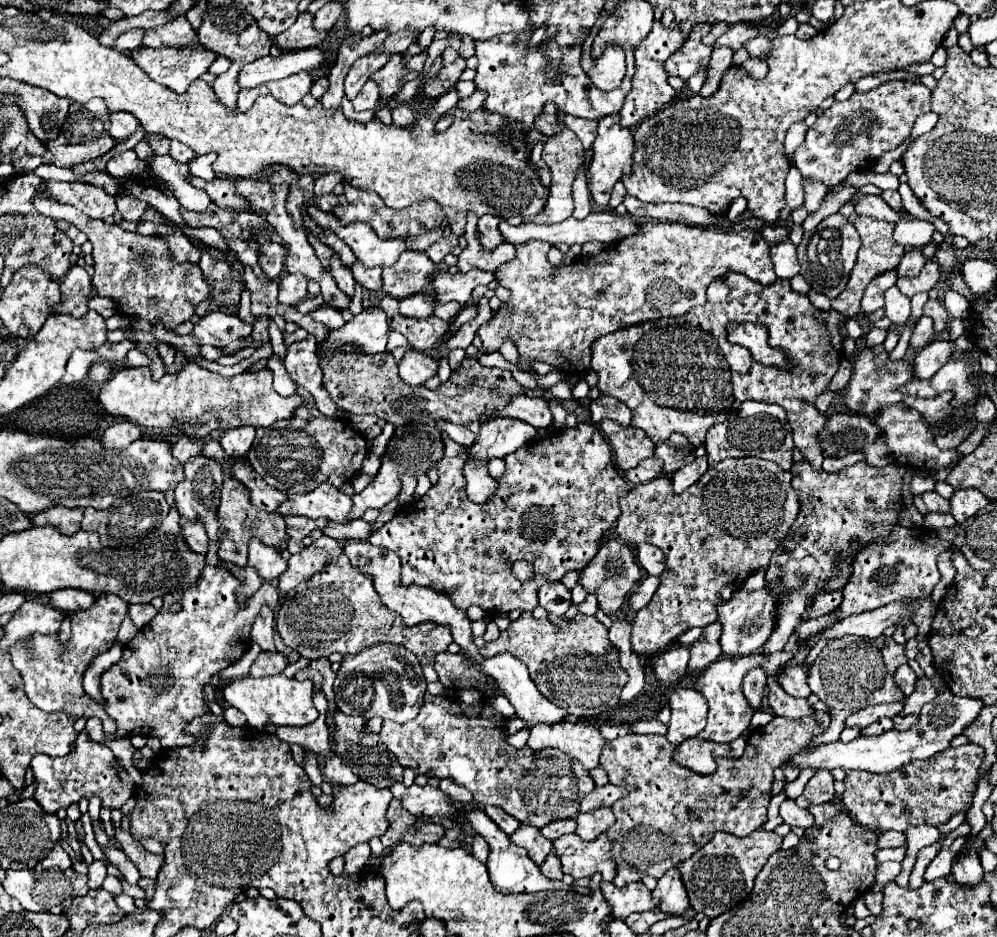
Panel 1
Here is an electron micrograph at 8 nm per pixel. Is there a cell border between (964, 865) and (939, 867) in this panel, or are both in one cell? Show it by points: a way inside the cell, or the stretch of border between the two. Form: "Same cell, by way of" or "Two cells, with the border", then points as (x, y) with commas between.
Two cells, with the border (950, 877), (954, 858), (959, 854)

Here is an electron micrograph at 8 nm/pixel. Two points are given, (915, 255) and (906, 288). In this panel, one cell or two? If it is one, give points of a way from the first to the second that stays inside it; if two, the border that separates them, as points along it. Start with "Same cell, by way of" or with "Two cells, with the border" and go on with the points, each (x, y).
Two cells, with the border (899, 279), (915, 278), (922, 271), (922, 268), (926, 265), (927, 260)

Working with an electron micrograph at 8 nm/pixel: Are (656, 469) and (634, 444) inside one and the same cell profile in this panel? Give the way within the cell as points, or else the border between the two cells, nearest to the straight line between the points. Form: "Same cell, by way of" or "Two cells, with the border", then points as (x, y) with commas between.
Two cells, with the border (623, 471), (635, 468), (642, 460), (648, 459), (650, 458), (650, 456), (653, 455)

